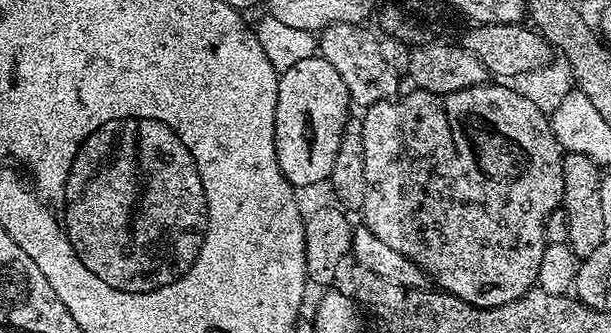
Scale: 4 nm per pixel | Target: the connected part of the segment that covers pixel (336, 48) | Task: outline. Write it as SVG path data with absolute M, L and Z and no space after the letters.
M334 23L327 25L318 33L318 53L319 56L326 59L326 63L330 63L330 67L334 67L334 71L338 71L338 75L342 75L342 83L346 83L346 91L348 92L349 102L353 106L367 107L378 101L385 101L397 96L400 81L397 70L386 67L386 63L382 60L382 54L378 52L378 37L370 30L364 29L363 24L351 25L350 23Z

